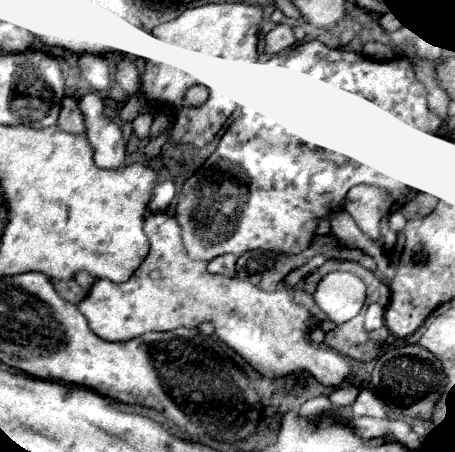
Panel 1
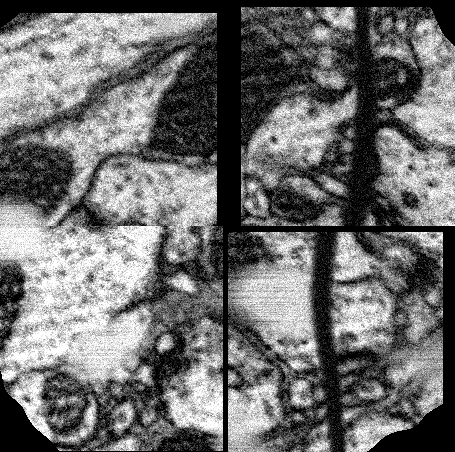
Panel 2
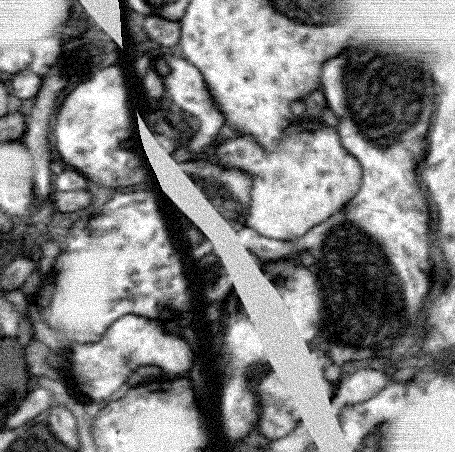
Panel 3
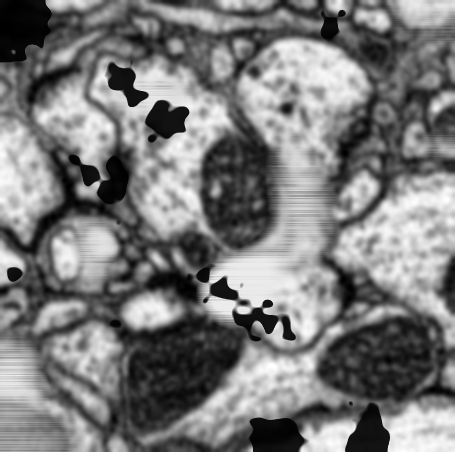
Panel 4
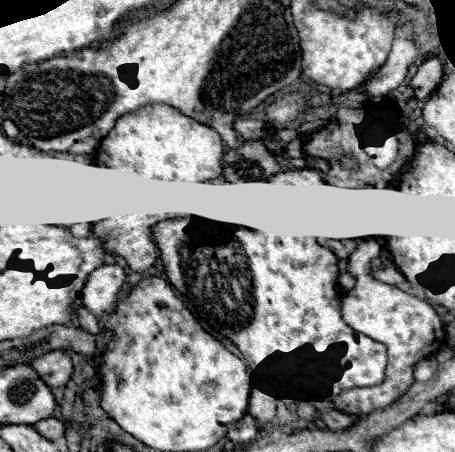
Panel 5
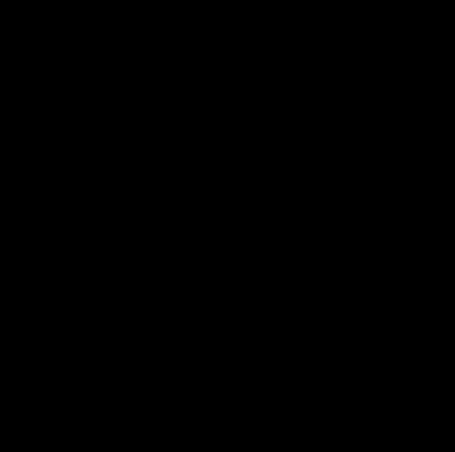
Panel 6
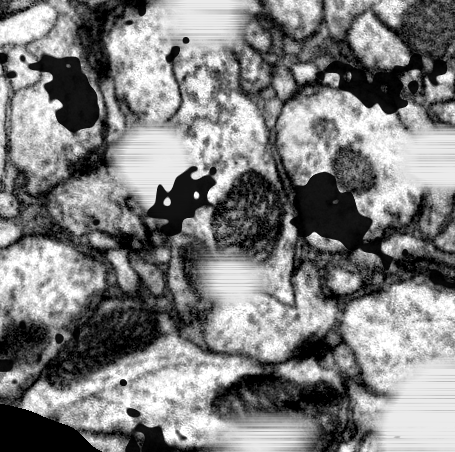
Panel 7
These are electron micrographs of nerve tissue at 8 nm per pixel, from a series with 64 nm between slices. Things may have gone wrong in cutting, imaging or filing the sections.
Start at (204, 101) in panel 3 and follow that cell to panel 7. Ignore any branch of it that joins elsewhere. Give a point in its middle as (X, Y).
(341, 282)

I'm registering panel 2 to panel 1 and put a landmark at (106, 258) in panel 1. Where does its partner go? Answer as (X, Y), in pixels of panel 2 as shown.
(125, 231)

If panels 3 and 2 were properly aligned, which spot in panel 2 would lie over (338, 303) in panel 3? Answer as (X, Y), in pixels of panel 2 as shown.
(261, 96)

